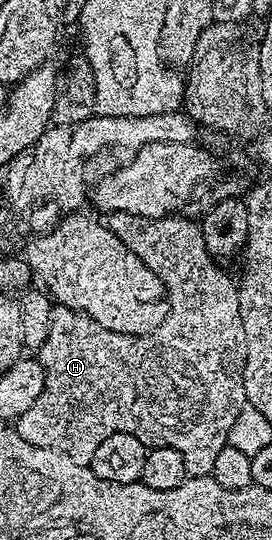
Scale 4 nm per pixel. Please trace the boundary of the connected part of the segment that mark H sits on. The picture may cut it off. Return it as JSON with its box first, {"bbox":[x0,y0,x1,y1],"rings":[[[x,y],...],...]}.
{"bbox":[16,212,248,477],"rings":[[[111,212],[108,216],[108,226],[122,239],[124,246],[128,246],[128,250],[132,254],[139,256],[162,279],[162,284],[166,288],[166,295],[170,301],[168,314],[164,318],[164,322],[160,322],[160,326],[156,330],[152,330],[143,336],[133,336],[132,334],[120,334],[112,330],[104,330],[104,326],[100,326],[83,312],[61,306],[51,307],[48,338],[36,352],[37,359],[46,372],[46,385],[40,394],[40,398],[36,398],[36,402],[32,402],[32,406],[28,406],[28,410],[24,410],[24,414],[18,417],[16,430],[20,434],[20,438],[24,438],[24,442],[28,442],[32,446],[44,446],[48,450],[63,452],[72,458],[72,462],[80,462],[87,466],[92,462],[96,448],[100,445],[100,442],[103,442],[104,438],[109,438],[117,432],[132,434],[145,444],[147,449],[171,448],[176,450],[184,458],[187,477],[210,476],[216,466],[216,457],[220,455],[220,450],[228,447],[232,422],[236,422],[240,410],[247,407],[248,404],[246,387],[244,386],[246,339],[244,338],[244,322],[240,318],[238,284],[235,277],[233,280],[232,277],[225,276],[217,268],[219,265],[208,252],[201,227],[195,222],[193,224],[192,221],[185,220],[182,214],[171,214],[160,218],[140,218],[136,214]]]}

